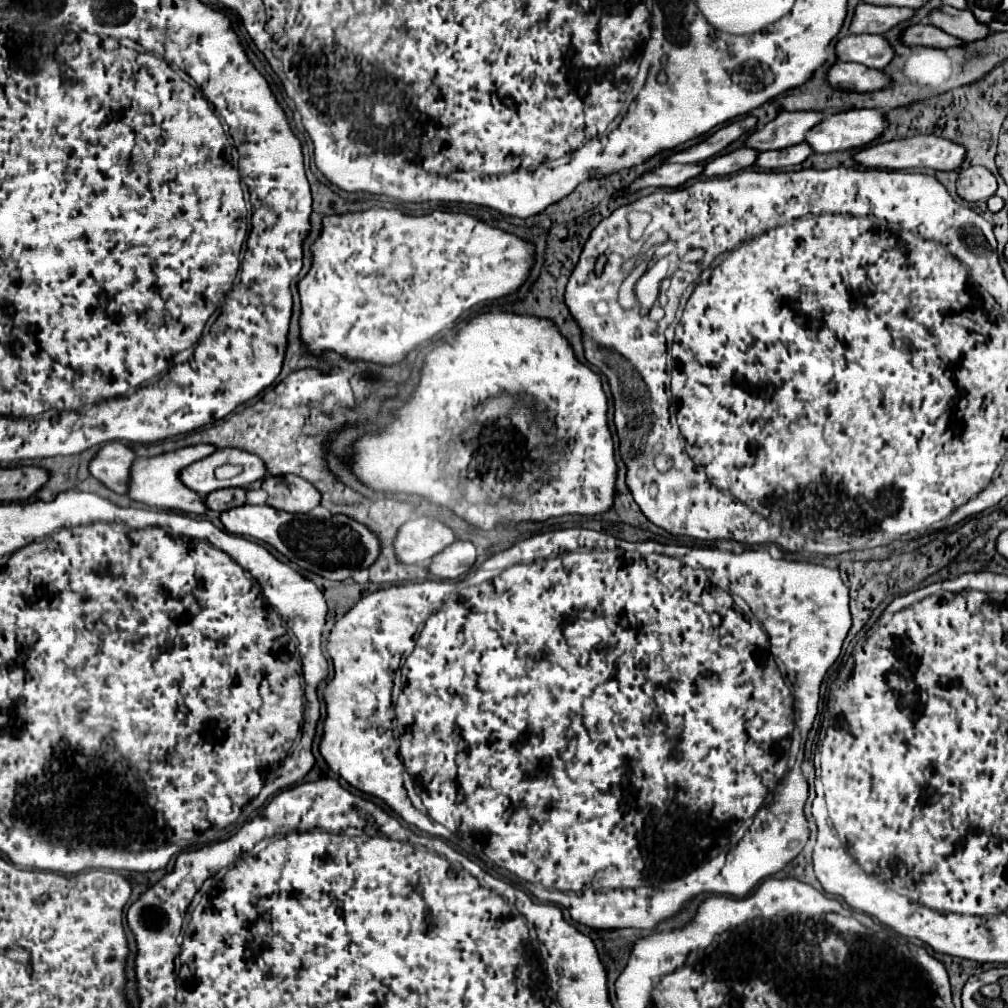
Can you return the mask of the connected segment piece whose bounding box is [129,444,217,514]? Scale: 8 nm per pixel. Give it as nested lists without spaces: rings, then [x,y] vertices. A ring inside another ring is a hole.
[[[197,444],[197,446],[187,446],[179,448],[173,452],[163,452],[153,458],[137,458],[133,464],[133,474],[131,474],[131,484],[129,484],[129,496],[137,502],[143,502],[147,506],[157,506],[157,508],[169,508],[177,512],[187,512],[187,514],[205,514],[209,508],[205,504],[205,498],[199,496],[197,492],[189,490],[187,486],[181,486],[181,480],[177,478],[179,470],[213,454],[217,448],[213,444]]]

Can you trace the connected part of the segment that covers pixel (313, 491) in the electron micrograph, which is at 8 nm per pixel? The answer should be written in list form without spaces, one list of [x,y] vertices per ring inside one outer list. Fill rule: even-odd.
[[[287,474],[287,476],[267,476],[261,486],[269,498],[267,504],[277,510],[287,510],[291,514],[309,512],[321,502],[319,490],[305,482],[299,476]]]

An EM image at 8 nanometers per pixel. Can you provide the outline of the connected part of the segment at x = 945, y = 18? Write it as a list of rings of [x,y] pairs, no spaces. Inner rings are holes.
[[[949,6],[935,10],[931,14],[931,24],[963,42],[985,40],[987,36],[993,34],[989,30],[989,26],[979,22],[969,10],[957,10],[957,8],[949,8]]]

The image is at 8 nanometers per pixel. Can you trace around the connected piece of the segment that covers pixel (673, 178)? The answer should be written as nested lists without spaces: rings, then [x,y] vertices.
[[[695,162],[695,164],[663,164],[661,168],[645,174],[643,178],[635,180],[629,186],[629,192],[635,192],[639,188],[679,188],[687,180],[701,176],[705,170],[705,162]]]

